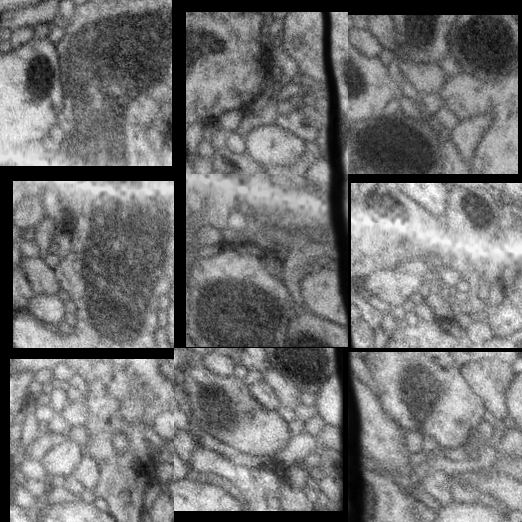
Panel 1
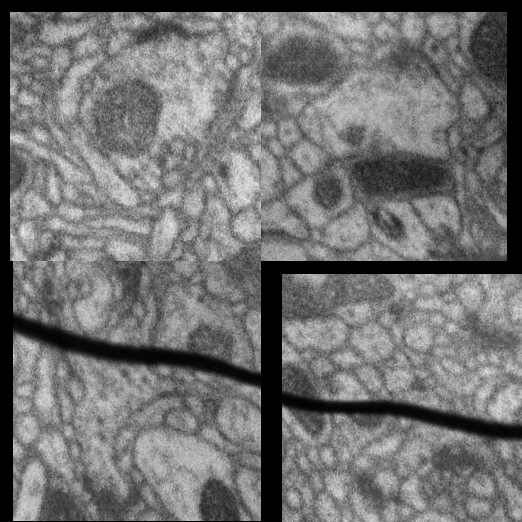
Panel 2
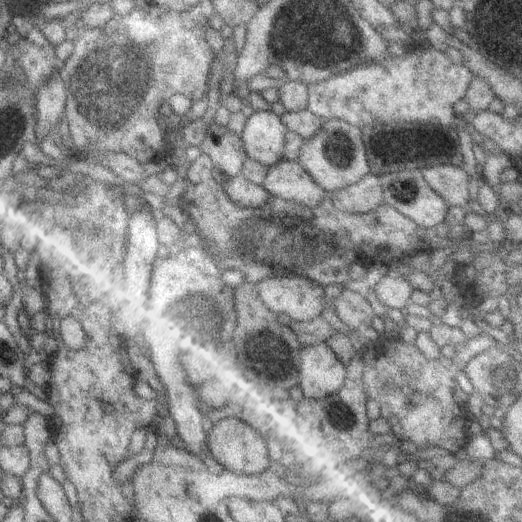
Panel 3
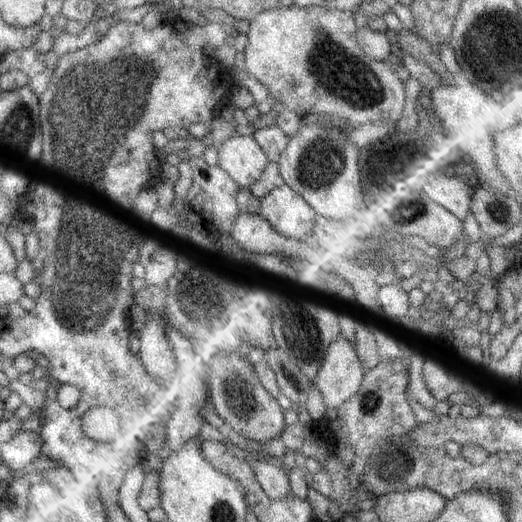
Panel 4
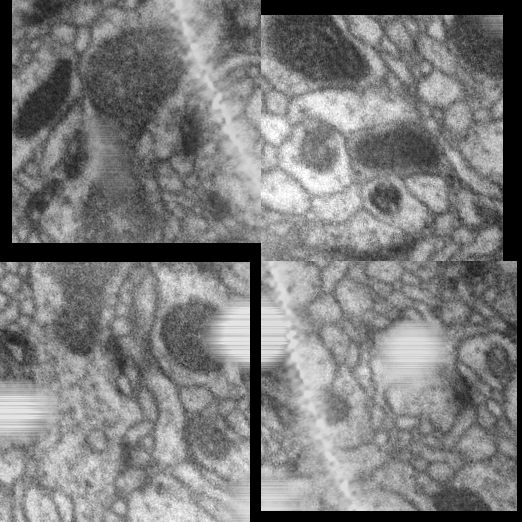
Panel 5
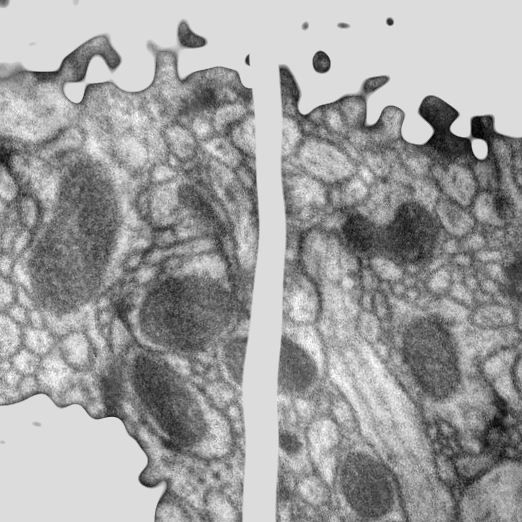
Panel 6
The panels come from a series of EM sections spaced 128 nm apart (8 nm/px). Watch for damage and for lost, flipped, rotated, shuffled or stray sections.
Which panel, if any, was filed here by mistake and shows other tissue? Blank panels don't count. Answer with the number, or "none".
none

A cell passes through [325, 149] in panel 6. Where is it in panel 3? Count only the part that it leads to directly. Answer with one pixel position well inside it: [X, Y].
[286, 180]

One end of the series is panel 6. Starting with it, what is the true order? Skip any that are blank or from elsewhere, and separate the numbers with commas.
6, 1, 4, 5, 3, 2

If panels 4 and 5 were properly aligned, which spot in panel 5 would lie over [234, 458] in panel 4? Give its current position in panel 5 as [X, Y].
[209, 495]

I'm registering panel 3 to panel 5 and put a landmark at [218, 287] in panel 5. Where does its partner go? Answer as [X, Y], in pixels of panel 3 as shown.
[218, 271]

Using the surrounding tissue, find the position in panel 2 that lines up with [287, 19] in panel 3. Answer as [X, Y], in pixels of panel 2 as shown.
[277, 42]

